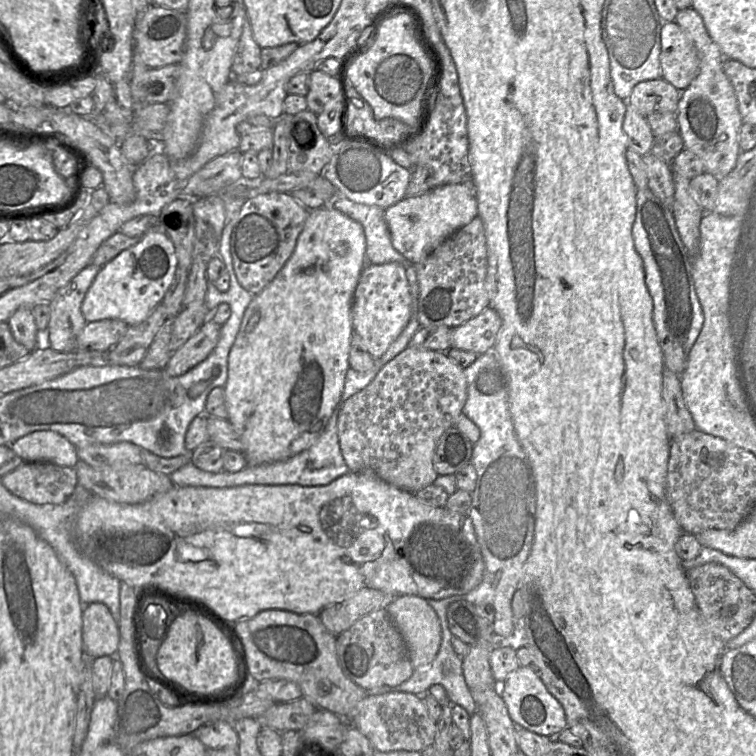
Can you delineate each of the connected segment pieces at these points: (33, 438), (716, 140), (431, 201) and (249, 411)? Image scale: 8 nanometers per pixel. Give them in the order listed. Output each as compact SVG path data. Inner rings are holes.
M54 431L31 432L10 446L25 462L52 462L67 467L74 467L78 462L77 447Z
M692 7L682 10L677 9L675 22L683 29L692 42L699 58L698 75L680 94L678 107L675 112L678 132L682 137L684 148L696 154L702 160L705 172L712 174L719 181L733 170L741 152L738 143L738 132L743 121L738 111L738 102L733 86L723 71L724 55L709 36L701 15Z
M471 179L460 184L448 184L436 187L420 196L405 197L396 204L386 208L384 214L393 247L409 263L414 265L423 261L448 237L470 223L476 216L478 216L476 191Z
M331 206L310 210L292 255L274 279L247 306L240 329L229 352L228 378L224 385L224 391L228 421L233 425L245 445L243 454L248 465L259 465L288 459L311 447L325 430L335 407L340 401L344 390L346 372L349 368L348 359L353 335L351 308L360 274L367 264L365 253L366 238L360 223Z

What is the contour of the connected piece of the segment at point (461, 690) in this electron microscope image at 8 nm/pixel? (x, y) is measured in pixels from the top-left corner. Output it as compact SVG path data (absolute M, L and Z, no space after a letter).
M450 596L450 597L439 599L439 600L426 599L429 605L436 612L441 625L442 638L441 638L440 648L438 650L436 657L431 663L422 665L416 668L412 676L407 681L401 683L400 685L380 686L372 689L364 689L366 691L366 696L382 695L382 694L388 694L388 693L394 693L394 692L426 694L431 686L439 684L445 688L450 701L463 707L470 716L477 712L477 705L473 699L473 696L464 678L463 669L462 669L463 660L458 654L455 653L452 647L453 634L450 632L450 629L448 627L448 622L447 622L447 608L453 602L462 600L463 598L464 597L460 597L460 596L456 596L452 598L452 596Z

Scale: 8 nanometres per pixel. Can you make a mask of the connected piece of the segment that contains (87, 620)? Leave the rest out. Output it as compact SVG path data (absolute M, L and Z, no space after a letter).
M104 603L84 605L82 635L84 651L88 658L116 657L120 631L118 623Z

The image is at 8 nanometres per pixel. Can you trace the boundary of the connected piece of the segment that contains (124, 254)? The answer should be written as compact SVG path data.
M157 219L156 224L150 227L148 231L140 238L140 240L135 245L129 247L128 249L123 250L115 258L113 258L111 261L107 262L104 266L101 267L100 271L96 275L92 285L88 289L82 302L81 311L83 313L85 320L87 322L93 322L103 319L117 319L124 321L129 326L142 322L147 318L147 316L151 313L151 311L162 301L166 291L169 289L169 287L173 282L177 269L178 269L178 258L176 255L175 246L170 237L161 229L161 226L160 224L158 224Z

